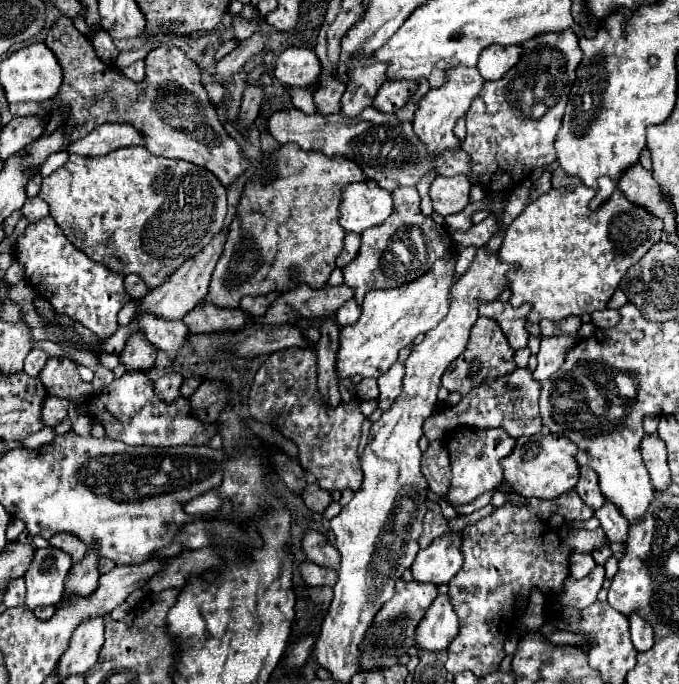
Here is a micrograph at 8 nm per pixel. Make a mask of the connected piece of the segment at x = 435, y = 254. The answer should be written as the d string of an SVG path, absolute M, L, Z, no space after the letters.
M398 188L392 192L394 208L384 224L362 232L362 246L358 256L342 268L344 284L356 288L354 300L362 304L370 290L378 288L398 288L406 282L416 280L420 274L428 272L432 264L444 254L452 254L454 246L450 234L444 226L436 224L430 216L420 212L420 196L416 188Z

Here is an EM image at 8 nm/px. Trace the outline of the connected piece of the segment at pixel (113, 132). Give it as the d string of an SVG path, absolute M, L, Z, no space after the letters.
M100 124L86 138L80 138L68 146L68 154L80 156L102 156L116 148L140 146L144 138L130 124Z

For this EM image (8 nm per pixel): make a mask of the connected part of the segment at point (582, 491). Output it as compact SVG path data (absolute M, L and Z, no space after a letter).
M586 466L580 468L580 482L576 484L576 492L584 500L584 504L590 506L592 510L598 510L604 504L604 500L606 500L602 496L602 492L600 492L596 472L590 470L590 468L586 468Z

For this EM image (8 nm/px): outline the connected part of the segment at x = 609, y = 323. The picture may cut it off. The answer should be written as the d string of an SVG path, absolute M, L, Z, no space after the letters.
M600 310L596 314L592 314L592 324L598 328L614 328L620 322L620 312L618 310Z

